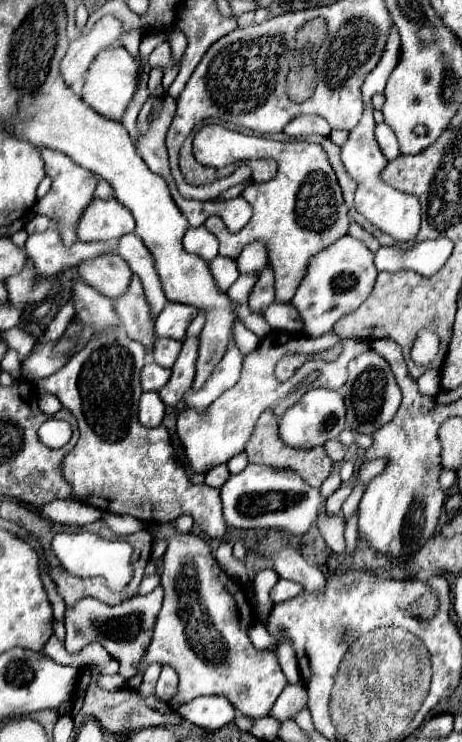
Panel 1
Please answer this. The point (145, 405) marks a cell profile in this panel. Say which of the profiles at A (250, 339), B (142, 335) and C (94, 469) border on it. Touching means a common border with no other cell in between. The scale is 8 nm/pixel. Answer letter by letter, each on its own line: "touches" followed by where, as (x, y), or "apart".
A: apart
B: apart
C: touches (139, 419)

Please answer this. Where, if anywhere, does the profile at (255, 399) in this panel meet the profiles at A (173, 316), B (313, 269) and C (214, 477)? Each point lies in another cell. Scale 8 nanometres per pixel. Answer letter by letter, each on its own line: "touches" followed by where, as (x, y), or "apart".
A: apart
B: touches (316, 336)
C: touches (215, 466)

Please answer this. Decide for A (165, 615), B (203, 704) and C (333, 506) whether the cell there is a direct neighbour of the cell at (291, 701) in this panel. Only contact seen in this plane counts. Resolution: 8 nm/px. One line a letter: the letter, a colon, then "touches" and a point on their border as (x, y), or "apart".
A: touches (276, 698)
B: apart
C: apart

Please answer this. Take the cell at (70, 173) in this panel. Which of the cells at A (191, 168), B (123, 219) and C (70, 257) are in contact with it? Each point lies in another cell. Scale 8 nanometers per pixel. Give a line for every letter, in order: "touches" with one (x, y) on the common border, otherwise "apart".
A: apart
B: touches (79, 219)
C: touches (62, 238)

